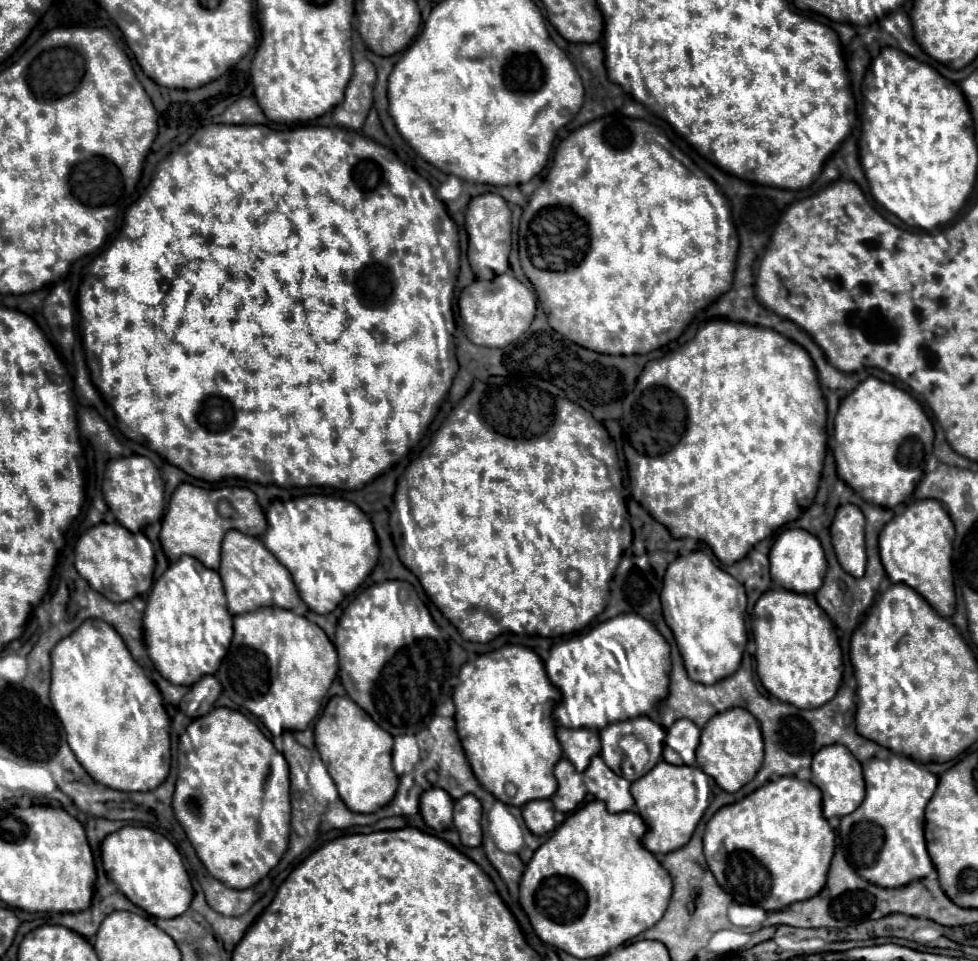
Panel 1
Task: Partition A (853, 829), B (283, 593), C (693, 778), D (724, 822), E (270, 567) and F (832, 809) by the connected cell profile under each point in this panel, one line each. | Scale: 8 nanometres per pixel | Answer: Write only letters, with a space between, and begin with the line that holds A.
A
B E
C
D
F

